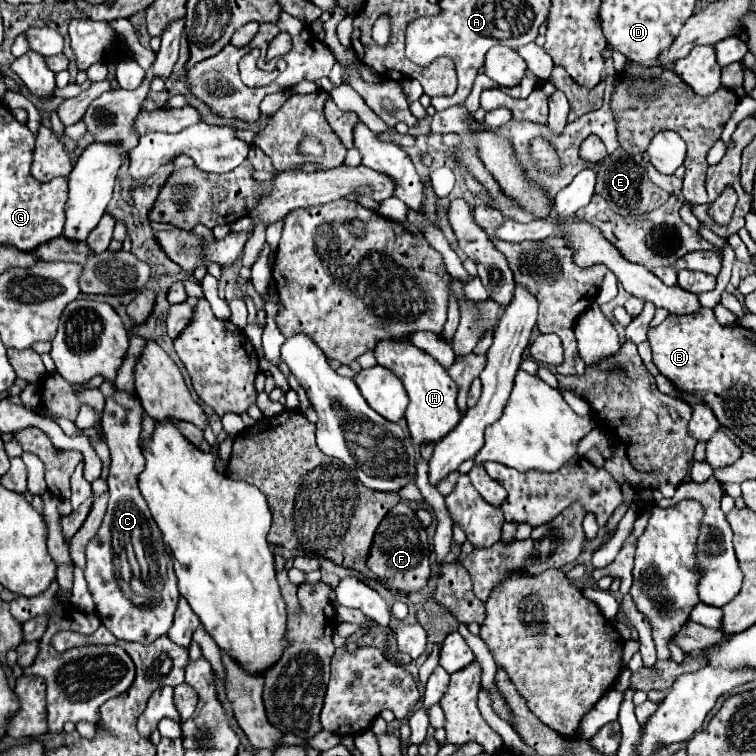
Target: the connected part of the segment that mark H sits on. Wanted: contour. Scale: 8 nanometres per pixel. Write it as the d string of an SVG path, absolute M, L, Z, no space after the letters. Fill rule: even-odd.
M407 338L379 340L373 352L375 352L377 364L391 368L403 380L403 386L409 396L405 420L407 420L407 426L409 426L409 432L415 444L439 442L447 432L451 432L453 426L457 426L457 422L461 420L459 408L455 404L457 386L447 376L447 370L433 356L413 346Z

